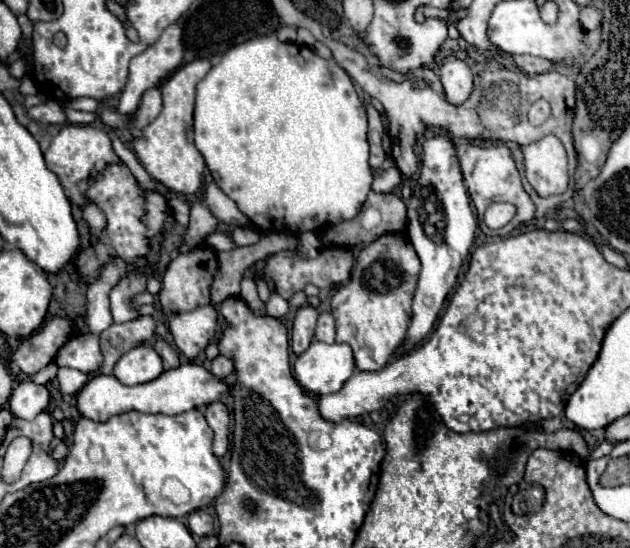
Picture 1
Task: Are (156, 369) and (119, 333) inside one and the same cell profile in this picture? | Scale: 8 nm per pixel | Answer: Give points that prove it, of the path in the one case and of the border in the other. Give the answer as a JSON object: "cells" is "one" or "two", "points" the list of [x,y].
{"cells":"two","points":[[112,375],[115,363],[124,354],[127,354],[130,350],[132,350],[132,348],[136,348],[136,346],[141,346],[146,342],[152,342]]}

